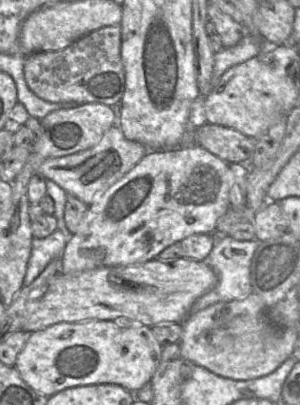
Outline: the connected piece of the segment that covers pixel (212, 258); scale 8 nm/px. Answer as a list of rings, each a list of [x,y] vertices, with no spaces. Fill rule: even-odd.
[[[223,236],[215,238],[213,248],[206,258],[206,263],[212,268],[214,273],[217,276],[217,284],[214,288],[200,296],[192,305],[190,314],[194,314],[208,306],[211,306],[217,302],[227,302],[232,300],[240,300],[252,293],[252,286],[250,281],[250,266],[252,257],[255,253],[255,250],[258,247],[259,242],[264,241],[258,241],[258,240],[247,240],[247,241],[240,241],[233,239],[230,236]]]

